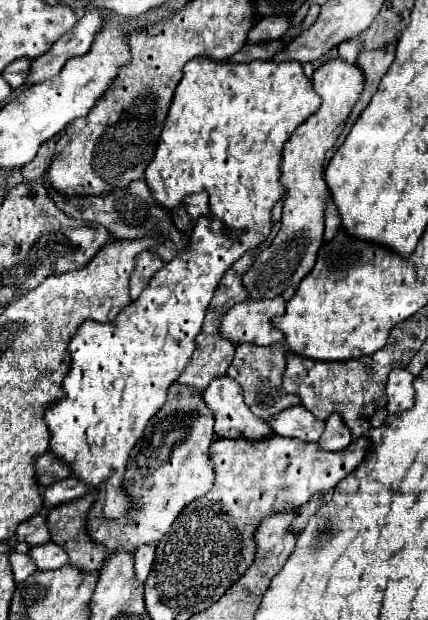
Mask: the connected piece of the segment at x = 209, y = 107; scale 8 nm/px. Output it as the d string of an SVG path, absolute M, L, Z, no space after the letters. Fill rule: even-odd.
M197 58L197 60L189 60L185 64L185 72L183 72L183 78L181 82L177 84L175 88L175 96L171 100L171 106L169 106L169 112L167 112L167 118L165 118L165 126L163 126L163 132L161 132L161 140L159 140L159 146L157 146L157 152L151 160L151 164L145 168L145 182L151 190L151 196L153 200L165 208L165 210L177 210L183 202L183 198L187 194L195 194L195 192L207 192L209 194L209 200L211 200L211 206L209 206L209 216L203 216L197 220L197 224L193 226L191 230L191 236L189 236L189 244L183 252L179 252L171 262L165 264L165 268L157 270L153 274L153 278L149 280L149 284L145 286L145 290L141 292L141 296L133 302L129 302L129 306L125 306L119 316L113 320L113 322L107 322L107 324L99 324L99 322L85 322L73 336L73 340L69 342L69 354L71 354L71 370L69 374L65 376L63 380L63 392L65 396L61 400L55 400L47 410L45 410L45 424L51 432L51 442L49 442L49 452L59 458L69 470L73 476L79 476L79 480L83 480L83 484L87 486L93 486L95 490L105 490L105 496L107 496L107 502L103 506L103 518L107 520L117 520L117 518L123 518L123 516L129 516L131 510L135 510L139 506L139 500L135 500L135 496L127 494L127 490L123 488L123 476L127 472L127 458L131 454L131 448L135 448L135 444L139 442L139 438L143 436L145 432L145 426L149 424L149 420L155 416L155 412L159 412L159 408L163 408L163 404L167 402L167 392L169 392L169 386L179 378L179 374L187 368L189 360L191 360L191 354L195 350L195 338L197 334L201 332L201 324L203 324L203 318L205 318L205 310L213 298L213 292L221 280L221 276L231 268L231 264L241 258L247 250L259 246L271 232L271 208L277 200L283 198L283 186L279 182L279 162L281 162L281 150L283 150L283 144L287 142L287 138L293 134L293 130L303 124L321 104L321 98L315 94L313 86L311 86L311 80L303 74L303 66L299 66L297 62L261 62L261 60L255 60L255 62L249 62L249 64L229 64L229 62L213 62L209 58ZM237 228L243 228L243 232L235 238L229 238L229 232L235 232Z

